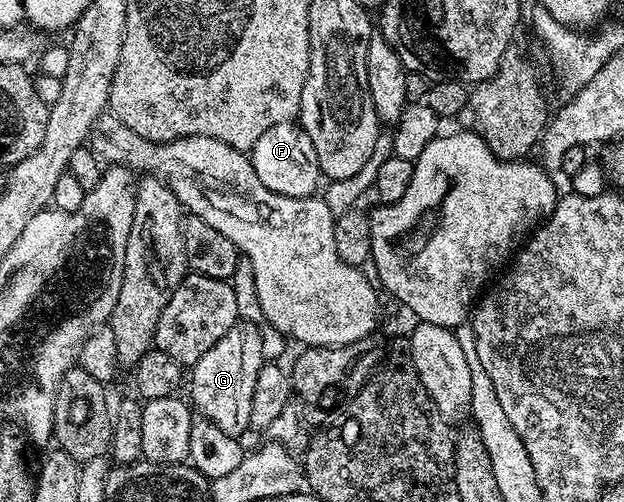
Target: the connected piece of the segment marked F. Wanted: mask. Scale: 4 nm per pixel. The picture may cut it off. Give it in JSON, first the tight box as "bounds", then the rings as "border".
{"bounds":[249,123,321,197],"border":[[[278,123],[270,127],[250,149],[249,159],[261,184],[273,193],[283,197],[297,197],[300,194],[314,195],[318,191],[321,173],[317,154],[309,134],[298,123]]]}

